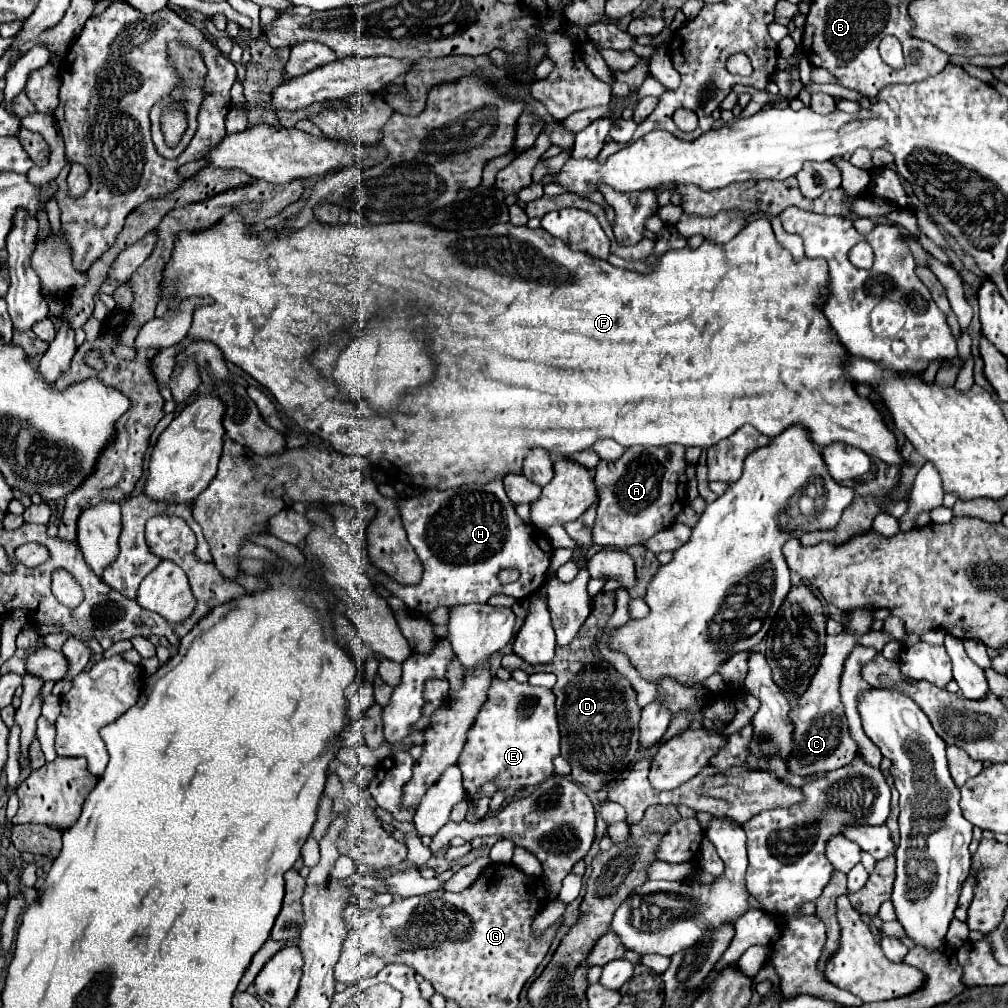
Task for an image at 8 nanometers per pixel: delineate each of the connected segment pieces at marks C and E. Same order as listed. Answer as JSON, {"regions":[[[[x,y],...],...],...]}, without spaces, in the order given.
{"regions":[[[[862,608],[852,612],[852,618],[848,622],[848,632],[844,630],[836,636],[826,636],[826,650],[822,662],[816,674],[812,676],[808,690],[800,696],[796,704],[792,704],[790,710],[790,720],[794,724],[794,738],[788,760],[788,772],[794,772],[798,776],[812,776],[818,772],[842,768],[844,764],[850,764],[856,758],[858,744],[850,736],[838,686],[840,686],[840,672],[848,652],[854,646],[858,646],[858,638],[870,630],[870,624],[872,624],[872,610]]],[[[494,678],[488,692],[488,700],[482,706],[474,726],[468,730],[468,740],[458,758],[458,768],[462,770],[462,782],[468,798],[476,798],[486,782],[494,782],[496,788],[506,794],[506,798],[512,798],[516,790],[540,784],[546,778],[550,778],[554,774],[554,758],[558,754],[560,754],[560,732],[552,690],[536,688],[530,686],[528,682],[520,684],[514,678],[506,682]]]]}

